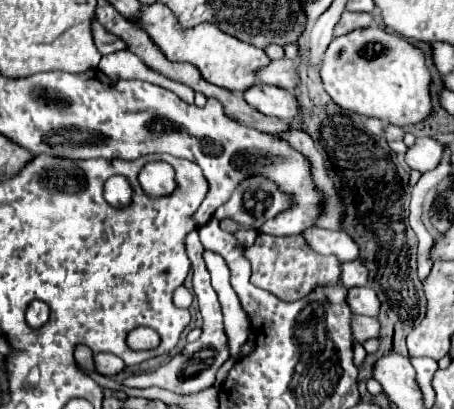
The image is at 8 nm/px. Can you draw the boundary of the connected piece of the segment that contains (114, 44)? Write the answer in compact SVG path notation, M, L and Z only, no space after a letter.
M97 20L93 22L93 38L95 38L95 46L101 54L113 54L113 52L125 50L125 42L119 40L117 36L113 36L111 32L107 32Z

